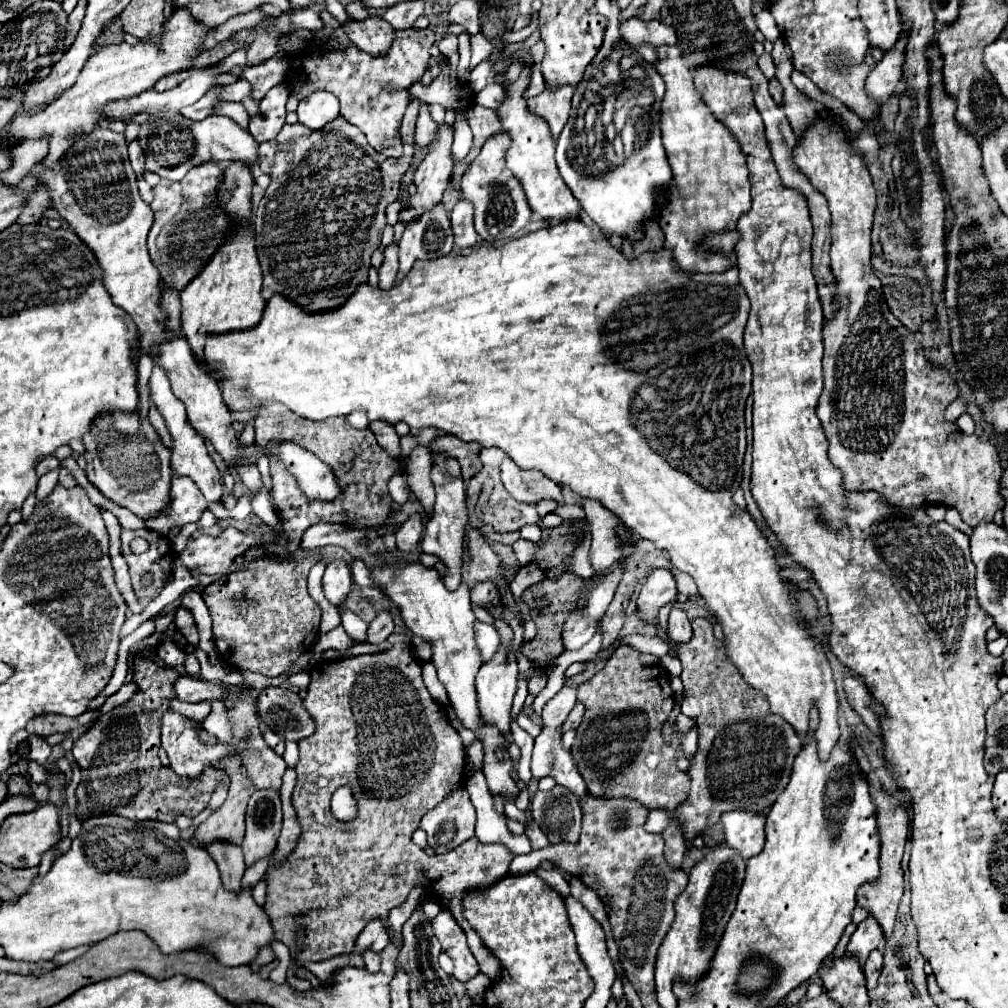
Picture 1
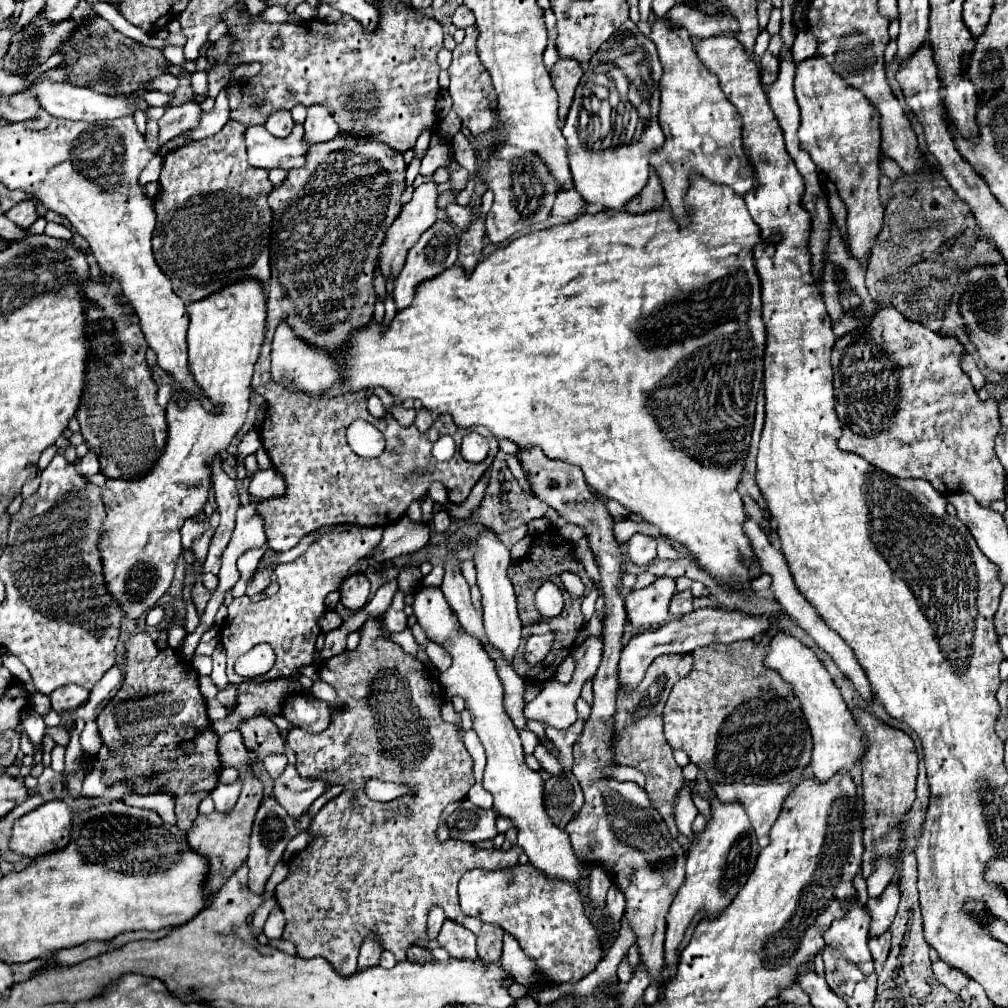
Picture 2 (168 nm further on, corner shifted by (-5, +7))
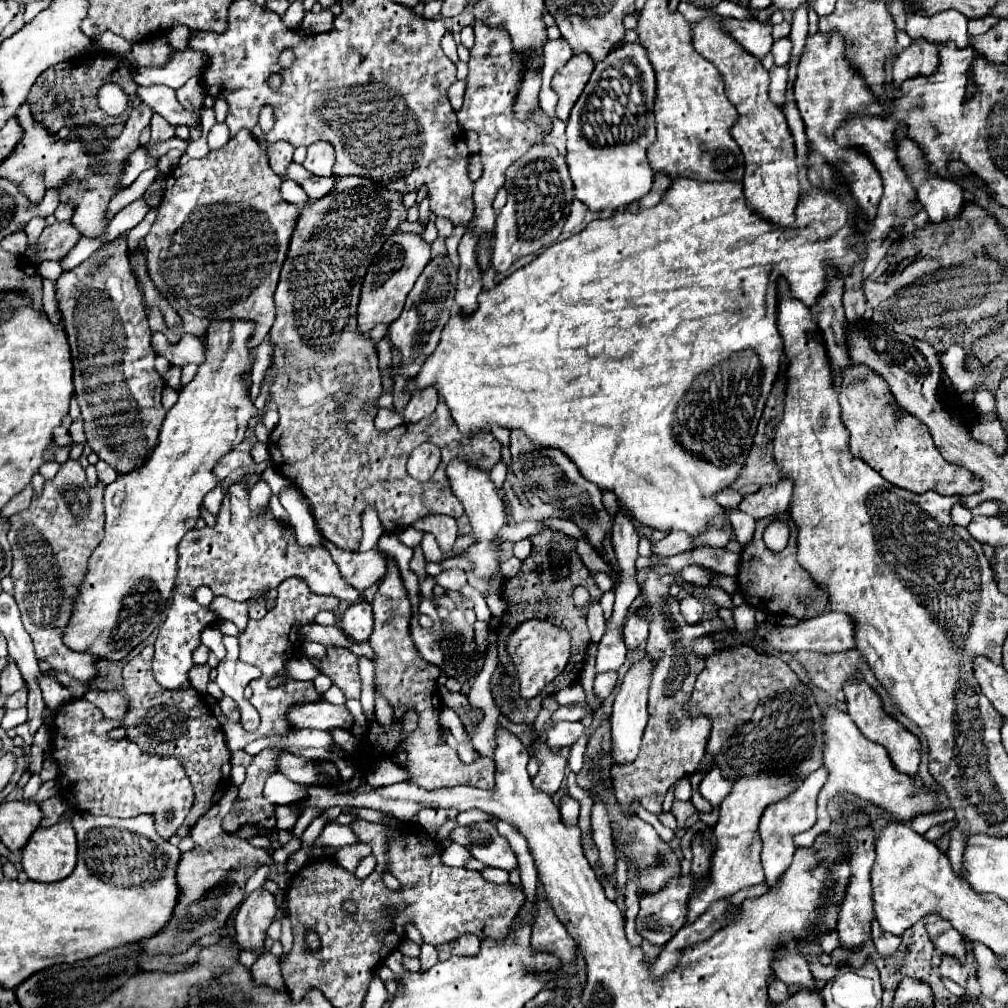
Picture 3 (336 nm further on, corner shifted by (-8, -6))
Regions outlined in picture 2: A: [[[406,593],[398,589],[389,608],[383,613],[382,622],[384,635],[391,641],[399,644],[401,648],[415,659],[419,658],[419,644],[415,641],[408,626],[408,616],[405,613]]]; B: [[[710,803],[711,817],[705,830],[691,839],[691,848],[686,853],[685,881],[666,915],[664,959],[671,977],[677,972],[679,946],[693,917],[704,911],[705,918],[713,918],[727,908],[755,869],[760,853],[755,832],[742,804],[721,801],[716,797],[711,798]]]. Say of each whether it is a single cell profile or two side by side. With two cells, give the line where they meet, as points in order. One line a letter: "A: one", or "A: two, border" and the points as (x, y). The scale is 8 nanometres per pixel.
A: two, border (384, 629), (386, 628), (393, 632), (402, 631), (406, 628), (409, 629)
B: one

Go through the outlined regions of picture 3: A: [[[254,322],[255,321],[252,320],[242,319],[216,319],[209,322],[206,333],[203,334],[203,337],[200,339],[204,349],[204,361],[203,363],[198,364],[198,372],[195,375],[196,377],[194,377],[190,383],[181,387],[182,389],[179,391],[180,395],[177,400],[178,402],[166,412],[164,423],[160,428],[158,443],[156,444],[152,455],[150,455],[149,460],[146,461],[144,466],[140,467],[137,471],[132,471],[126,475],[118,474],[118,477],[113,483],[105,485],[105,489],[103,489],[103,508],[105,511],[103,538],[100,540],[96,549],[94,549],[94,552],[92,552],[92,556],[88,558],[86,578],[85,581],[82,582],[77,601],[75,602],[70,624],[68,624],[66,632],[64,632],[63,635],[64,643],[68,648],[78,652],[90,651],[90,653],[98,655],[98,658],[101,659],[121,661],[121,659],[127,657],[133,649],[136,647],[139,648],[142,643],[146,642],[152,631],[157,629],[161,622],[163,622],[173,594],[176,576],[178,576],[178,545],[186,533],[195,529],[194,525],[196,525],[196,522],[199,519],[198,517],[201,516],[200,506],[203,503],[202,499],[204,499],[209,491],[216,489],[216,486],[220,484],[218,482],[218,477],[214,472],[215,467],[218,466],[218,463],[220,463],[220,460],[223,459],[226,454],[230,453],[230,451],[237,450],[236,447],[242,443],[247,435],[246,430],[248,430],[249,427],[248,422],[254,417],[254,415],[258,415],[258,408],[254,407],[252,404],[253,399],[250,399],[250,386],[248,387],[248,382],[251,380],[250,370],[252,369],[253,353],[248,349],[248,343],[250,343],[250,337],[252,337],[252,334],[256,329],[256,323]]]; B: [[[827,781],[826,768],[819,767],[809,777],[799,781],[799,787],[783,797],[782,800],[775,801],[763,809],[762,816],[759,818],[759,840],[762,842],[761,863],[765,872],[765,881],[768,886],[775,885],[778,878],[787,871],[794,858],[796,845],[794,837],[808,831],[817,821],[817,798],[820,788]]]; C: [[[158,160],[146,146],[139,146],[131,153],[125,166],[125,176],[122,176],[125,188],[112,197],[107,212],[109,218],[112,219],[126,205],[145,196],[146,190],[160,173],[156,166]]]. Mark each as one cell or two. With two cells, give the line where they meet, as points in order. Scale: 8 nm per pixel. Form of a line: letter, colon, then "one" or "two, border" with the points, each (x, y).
A: one
B: one
C: two, border (156, 167), (147, 168), (125, 187)

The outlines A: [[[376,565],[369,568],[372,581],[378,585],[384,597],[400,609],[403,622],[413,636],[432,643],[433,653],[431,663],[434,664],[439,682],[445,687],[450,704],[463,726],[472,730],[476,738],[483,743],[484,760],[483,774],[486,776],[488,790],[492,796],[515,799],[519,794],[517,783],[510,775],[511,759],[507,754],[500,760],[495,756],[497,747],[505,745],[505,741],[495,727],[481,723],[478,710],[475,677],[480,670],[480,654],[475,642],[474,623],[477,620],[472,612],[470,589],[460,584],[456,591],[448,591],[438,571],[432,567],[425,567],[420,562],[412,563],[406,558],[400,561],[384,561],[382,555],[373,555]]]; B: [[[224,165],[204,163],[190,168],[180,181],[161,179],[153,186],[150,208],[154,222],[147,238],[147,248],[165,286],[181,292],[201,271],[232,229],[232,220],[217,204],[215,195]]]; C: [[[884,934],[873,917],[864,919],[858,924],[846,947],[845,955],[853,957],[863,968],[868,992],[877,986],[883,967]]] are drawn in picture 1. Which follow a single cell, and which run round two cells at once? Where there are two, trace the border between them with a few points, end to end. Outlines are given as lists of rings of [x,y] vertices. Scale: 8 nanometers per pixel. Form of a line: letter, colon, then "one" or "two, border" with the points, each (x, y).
A: one
B: one
C: two, border (881, 949), (876, 948), (868, 955), (863, 968)

